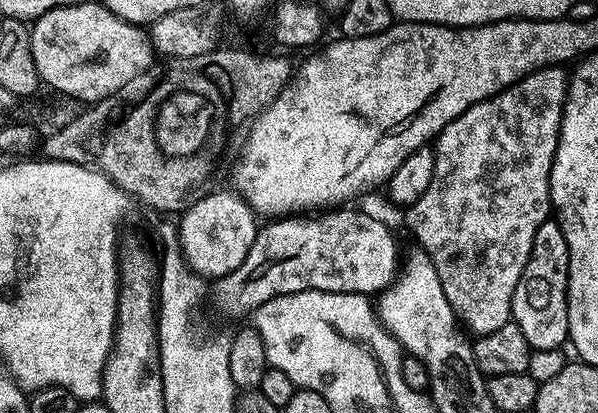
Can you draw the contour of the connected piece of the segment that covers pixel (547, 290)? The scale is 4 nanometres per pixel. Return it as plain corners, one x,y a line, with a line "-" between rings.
549,218
538,226
538,234
534,234
534,246
530,246
530,258
522,270
522,278
518,278
518,286
512,299
512,320
526,334
529,348
538,351
559,349
562,342
568,340
568,247
566,238
562,238
562,230
555,219

